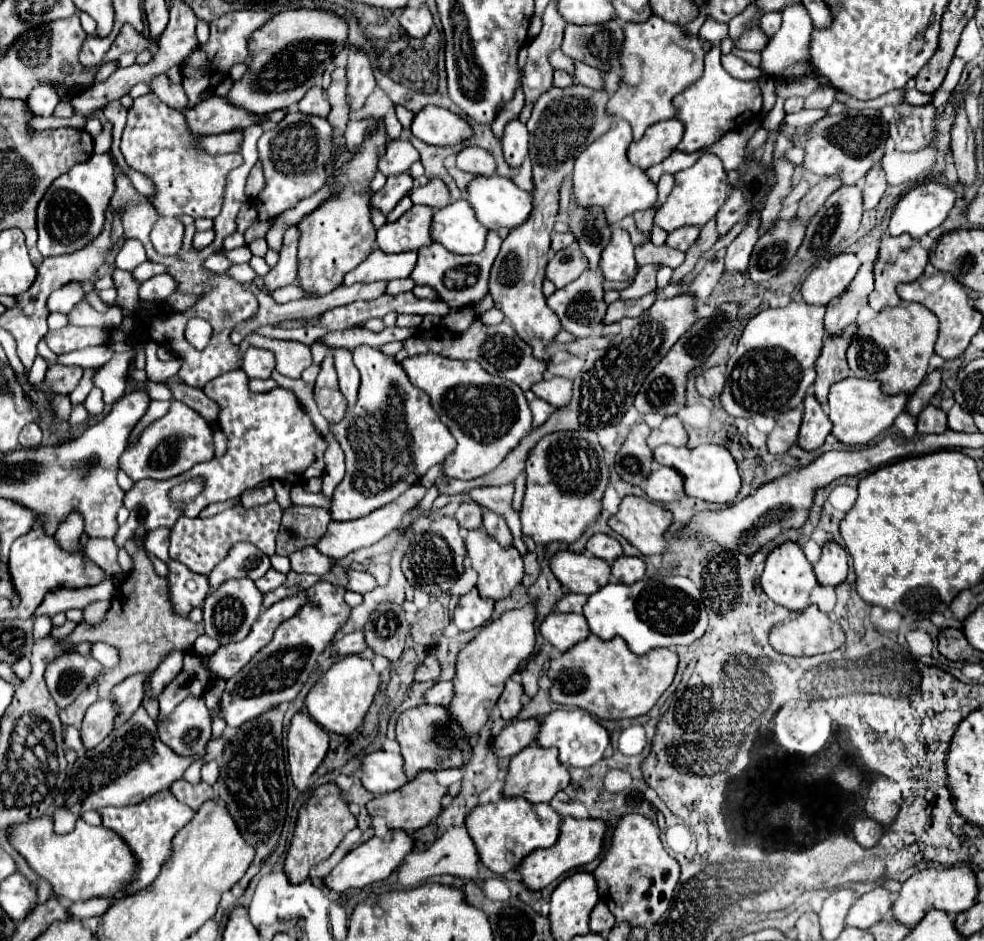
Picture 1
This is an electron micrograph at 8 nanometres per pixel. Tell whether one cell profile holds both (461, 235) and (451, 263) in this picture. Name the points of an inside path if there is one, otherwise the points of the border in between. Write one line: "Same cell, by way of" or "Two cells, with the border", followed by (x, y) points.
Two cells, with the border (434, 241), (455, 254), (475, 255), (480, 254), (485, 249), (486, 239), (490, 231)

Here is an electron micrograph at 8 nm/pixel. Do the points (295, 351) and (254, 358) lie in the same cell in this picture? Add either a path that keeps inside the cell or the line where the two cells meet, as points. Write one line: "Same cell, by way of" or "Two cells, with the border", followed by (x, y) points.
Two cells, with the border (243, 355), (245, 355), (246, 348), (250, 345), (260, 349), (268, 350), (269, 352), (272, 352), (273, 356), (275, 357), (275, 369)

